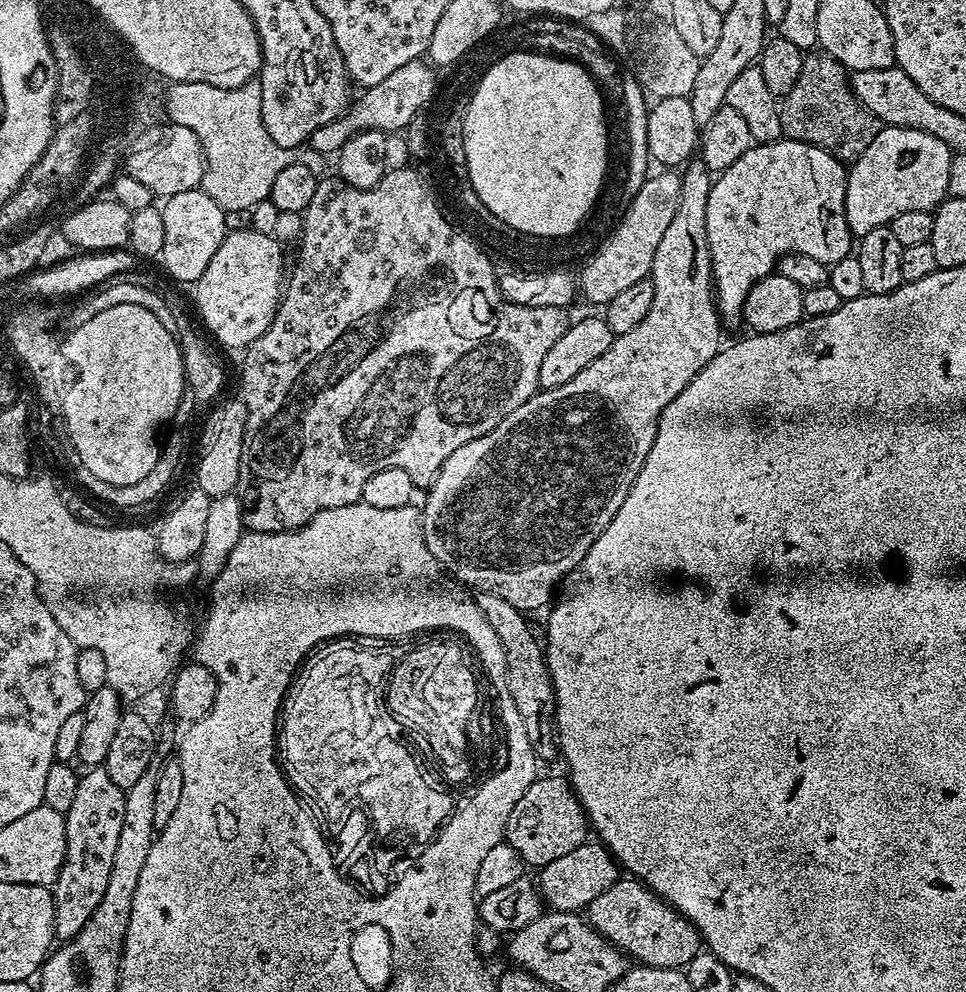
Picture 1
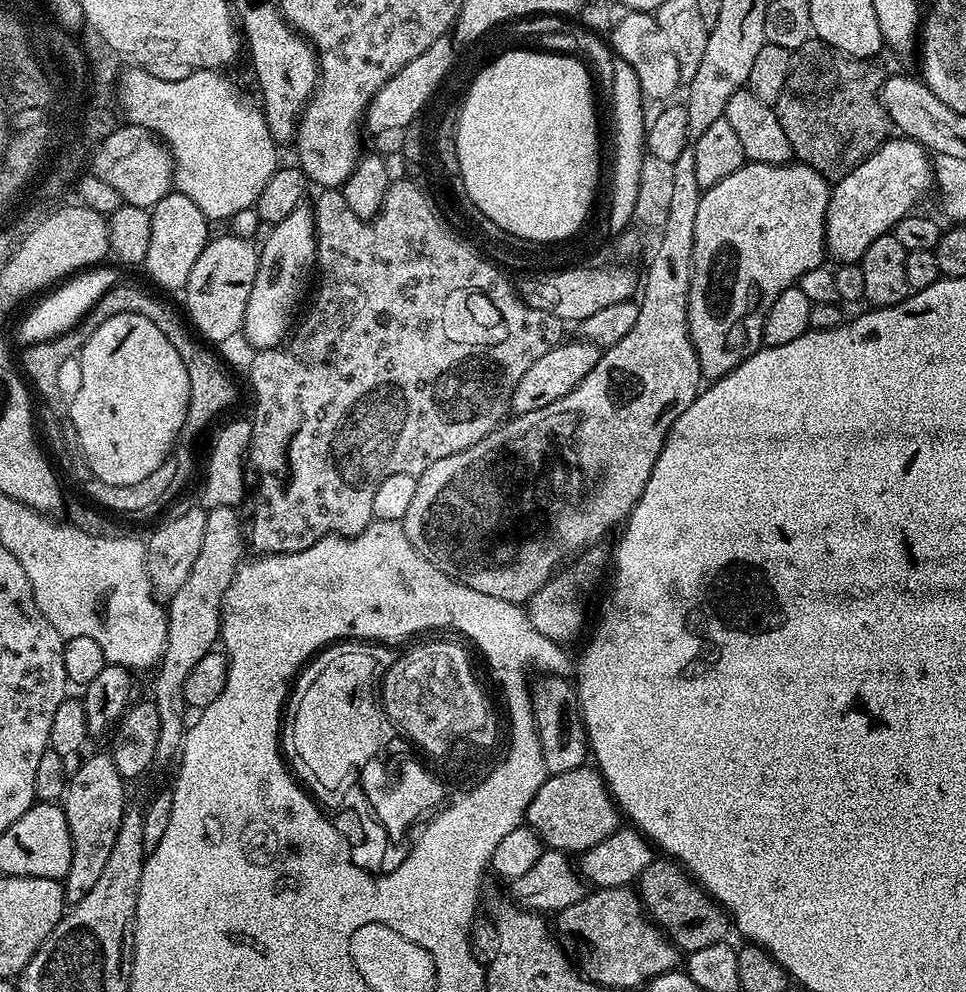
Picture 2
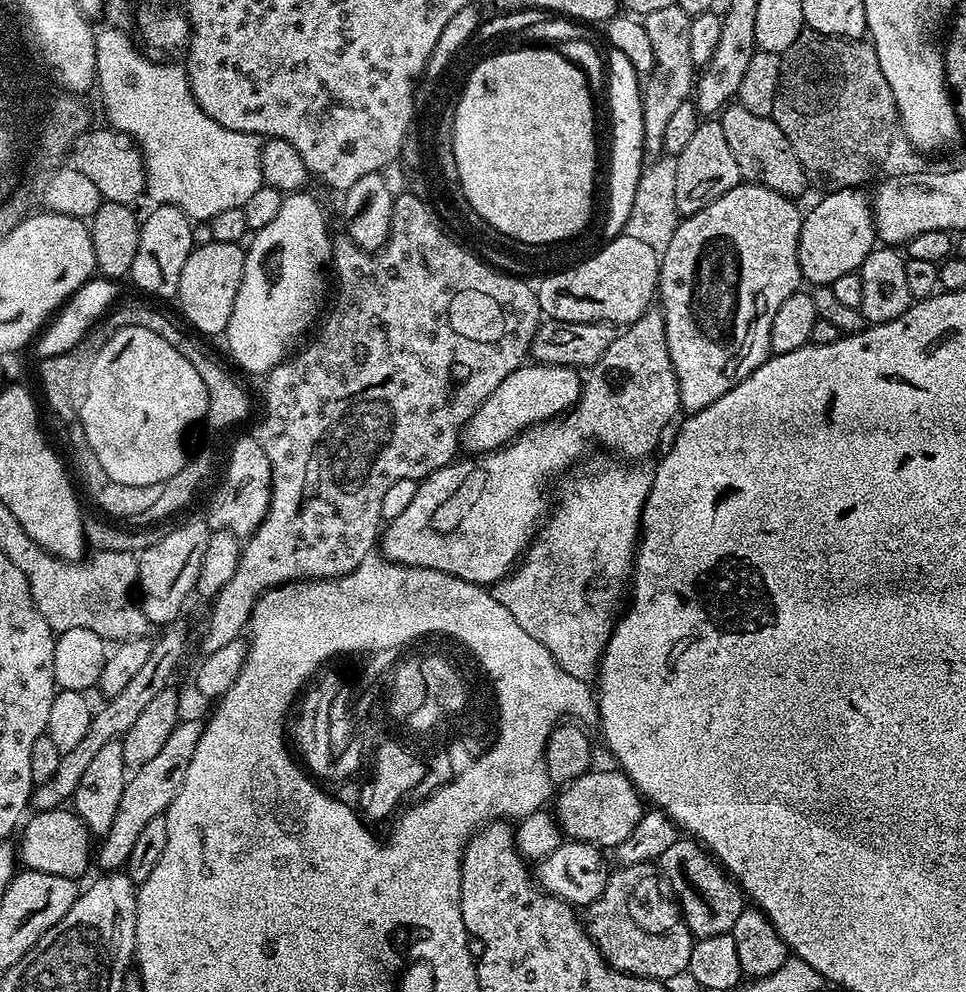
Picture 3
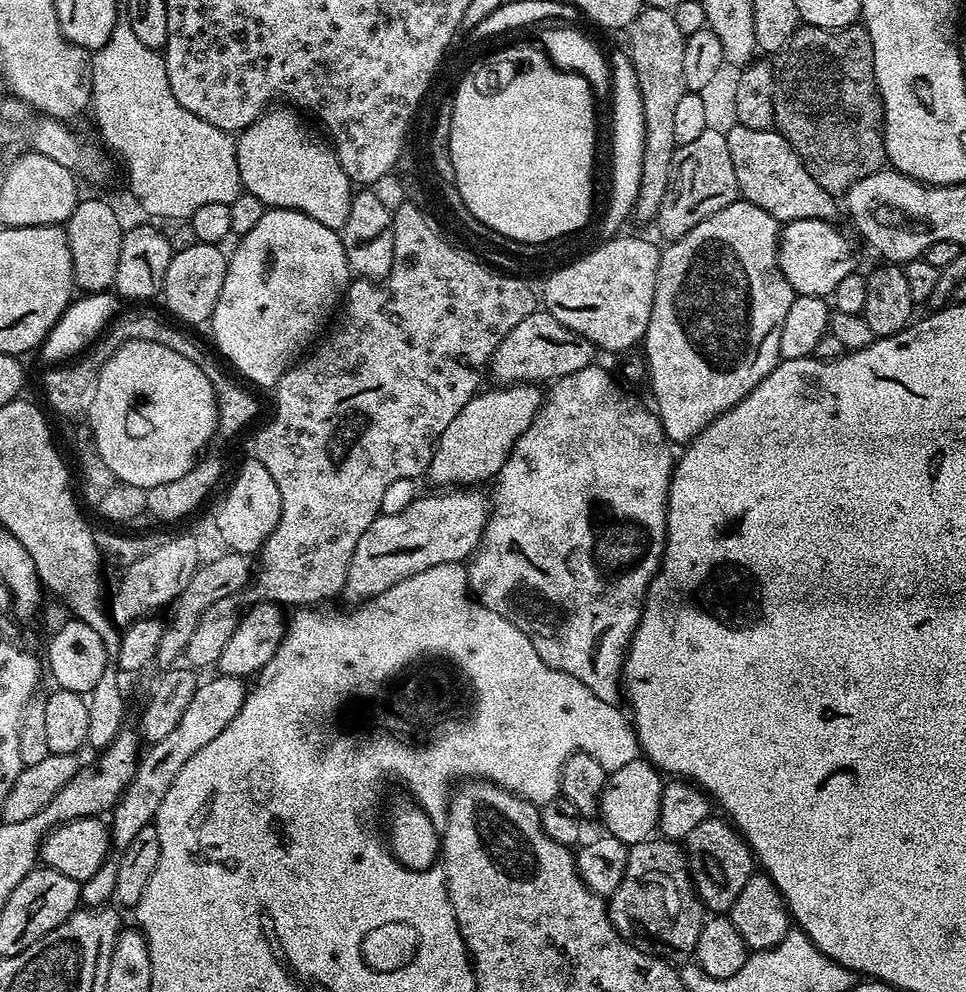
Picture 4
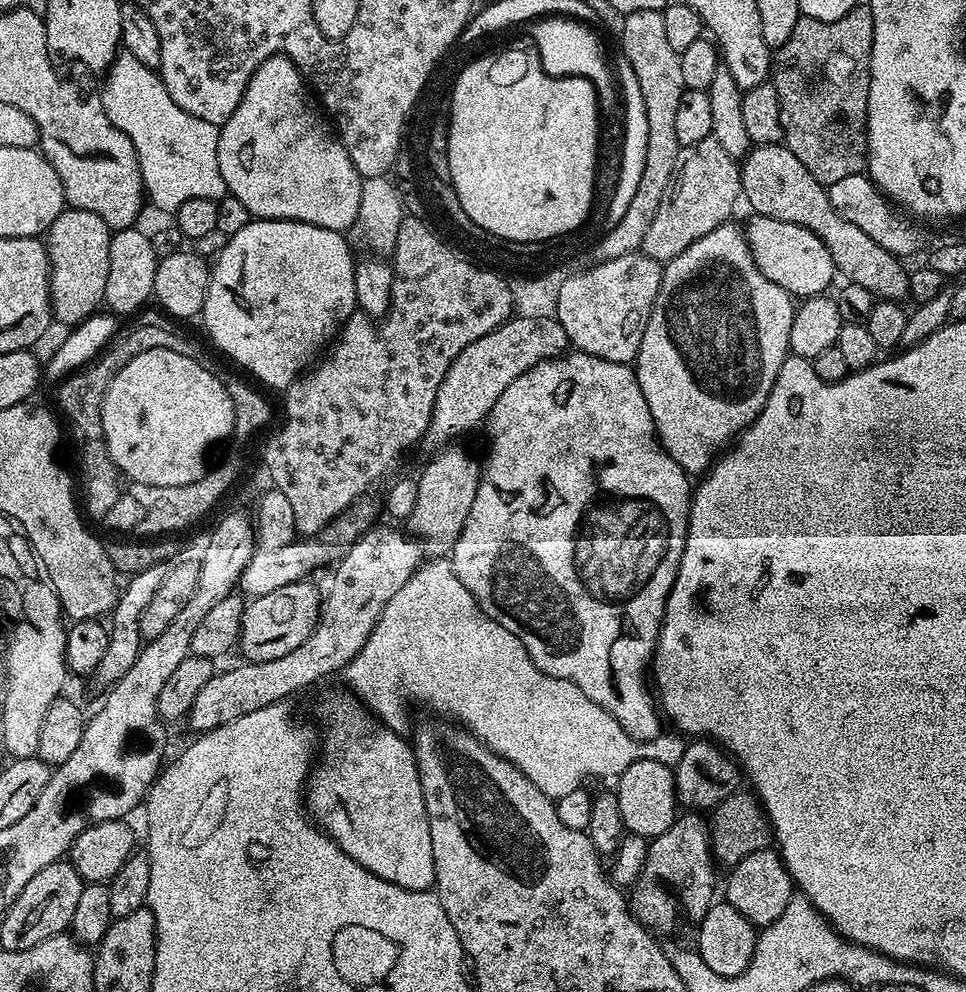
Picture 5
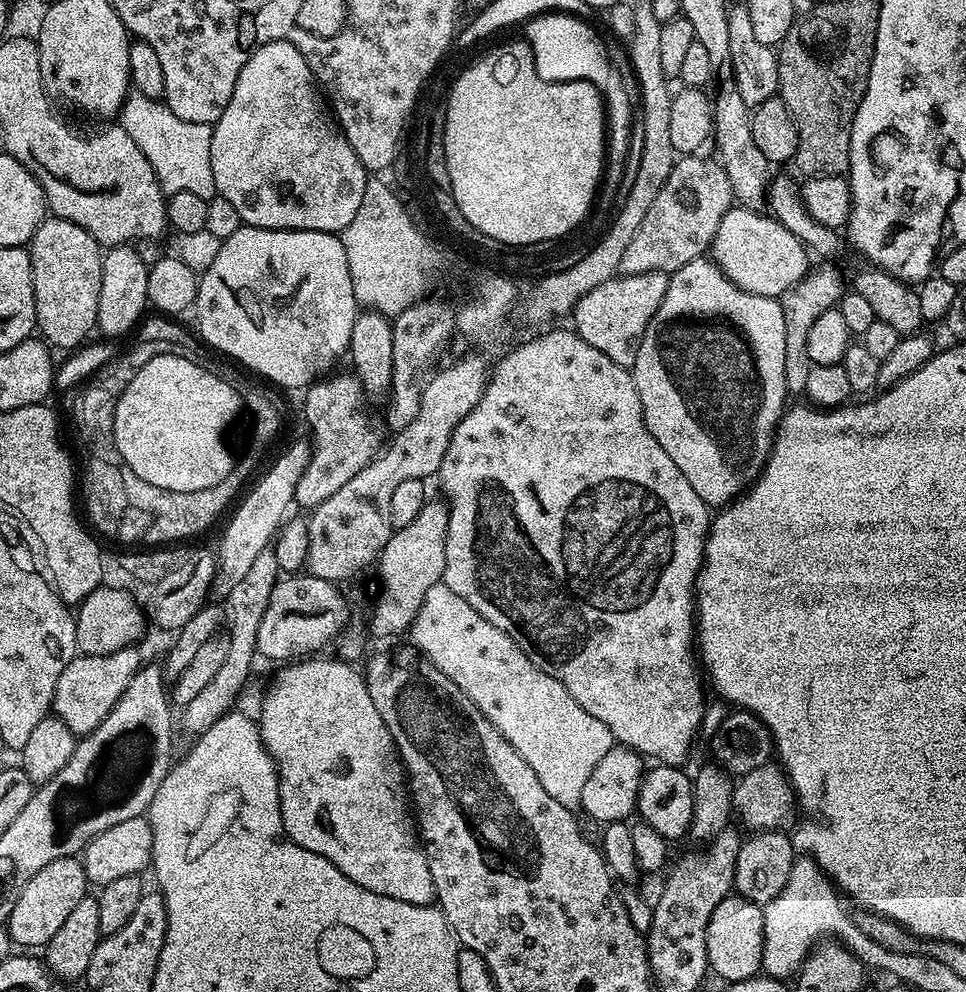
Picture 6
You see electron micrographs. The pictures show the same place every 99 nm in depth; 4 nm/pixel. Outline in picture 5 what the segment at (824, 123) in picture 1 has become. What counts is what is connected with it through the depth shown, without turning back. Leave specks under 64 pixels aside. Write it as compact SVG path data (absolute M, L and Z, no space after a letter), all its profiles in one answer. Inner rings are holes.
M860 2L850 10L850 14L846 14L834 22L822 22L818 18L801 15L800 20L794 22L794 30L790 34L790 38L786 38L782 47L775 49L770 82L778 90L782 130L784 131L783 143L792 151L794 158L798 158L798 162L802 162L802 166L806 166L806 170L810 170L810 174L814 174L814 178L818 178L818 182L825 186L839 182L841 178L850 178L850 174L863 173L868 163L868 95L870 94L870 78L872 77L873 46L874 18L872 17L872 9L868 7L867 3Z

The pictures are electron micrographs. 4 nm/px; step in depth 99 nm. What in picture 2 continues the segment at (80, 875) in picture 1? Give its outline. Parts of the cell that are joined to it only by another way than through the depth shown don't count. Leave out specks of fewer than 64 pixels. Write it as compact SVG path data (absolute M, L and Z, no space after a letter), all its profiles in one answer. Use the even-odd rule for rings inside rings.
M111 755L92 756L80 764L80 769L71 773L68 788L62 797L62 807L66 822L70 826L72 839L72 857L70 870L63 878L64 899L69 905L77 904L102 878L102 869L114 850L114 841L118 839L118 826L126 811L124 805L124 787L126 781L118 774Z

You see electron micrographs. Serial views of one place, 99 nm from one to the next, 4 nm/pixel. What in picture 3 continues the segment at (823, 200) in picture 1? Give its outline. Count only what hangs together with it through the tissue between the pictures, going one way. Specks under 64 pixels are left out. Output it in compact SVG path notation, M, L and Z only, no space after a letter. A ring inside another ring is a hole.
M742 182L734 186L734 190L726 190L710 206L698 210L698 214L685 216L679 221L674 230L670 246L660 256L660 283L658 285L658 308L664 314L666 326L666 342L672 355L672 364L676 367L676 376L680 379L680 406L685 413L701 412L710 402L718 402L722 394L726 394L734 386L742 383L758 366L762 366L769 359L770 325L774 322L774 314L778 314L778 306L790 298L790 294L798 291L802 284L800 263L798 262L798 242L800 241L800 226L802 223L802 208L790 196L783 196L770 190L765 184L749 184Z

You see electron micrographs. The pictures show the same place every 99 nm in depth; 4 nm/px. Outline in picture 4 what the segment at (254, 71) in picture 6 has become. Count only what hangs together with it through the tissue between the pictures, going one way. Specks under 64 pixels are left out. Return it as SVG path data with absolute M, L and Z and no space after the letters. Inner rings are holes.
M269 107L267 112L263 112L250 127L235 137L238 174L243 191L254 194L254 198L261 200L268 208L298 210L322 222L322 226L330 226L337 230L343 228L350 214L350 202L354 195L354 185L349 180L346 170L342 170L335 151L326 143L325 137L315 136L308 129L307 122L300 117L303 115L295 107L276 107Z

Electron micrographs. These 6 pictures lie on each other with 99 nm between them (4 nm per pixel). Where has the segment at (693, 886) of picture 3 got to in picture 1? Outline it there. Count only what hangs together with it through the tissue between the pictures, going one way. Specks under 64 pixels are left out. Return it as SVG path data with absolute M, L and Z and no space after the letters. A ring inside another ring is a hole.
M635 878L616 880L614 886L610 886L610 890L602 890L602 894L598 894L598 898L594 898L594 902L588 904L586 919L611 944L615 944L637 965L645 968L684 970L702 951L700 931L668 901L649 890L643 880Z

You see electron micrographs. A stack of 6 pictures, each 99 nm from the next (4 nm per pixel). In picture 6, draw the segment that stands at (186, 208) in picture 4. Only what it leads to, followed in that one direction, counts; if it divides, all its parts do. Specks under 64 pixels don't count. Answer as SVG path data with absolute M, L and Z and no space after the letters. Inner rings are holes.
M139 94L129 95L124 101L118 123L130 138L134 138L138 150L146 154L146 162L154 166L154 174L165 193L190 190L190 194L198 194L198 198L206 201L217 195L214 170L210 170L211 124L182 122L182 118L171 112L167 104Z

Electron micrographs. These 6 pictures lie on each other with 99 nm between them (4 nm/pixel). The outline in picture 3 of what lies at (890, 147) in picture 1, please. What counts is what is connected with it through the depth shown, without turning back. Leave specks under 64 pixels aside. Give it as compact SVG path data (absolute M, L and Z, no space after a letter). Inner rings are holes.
M847 188L837 192L821 195L821 200L812 209L805 211L800 226L798 242L798 262L800 275L812 286L831 286L834 278L842 278L842 274L859 272L862 262L877 247L876 224L872 221L872 205L869 193L860 188Z

